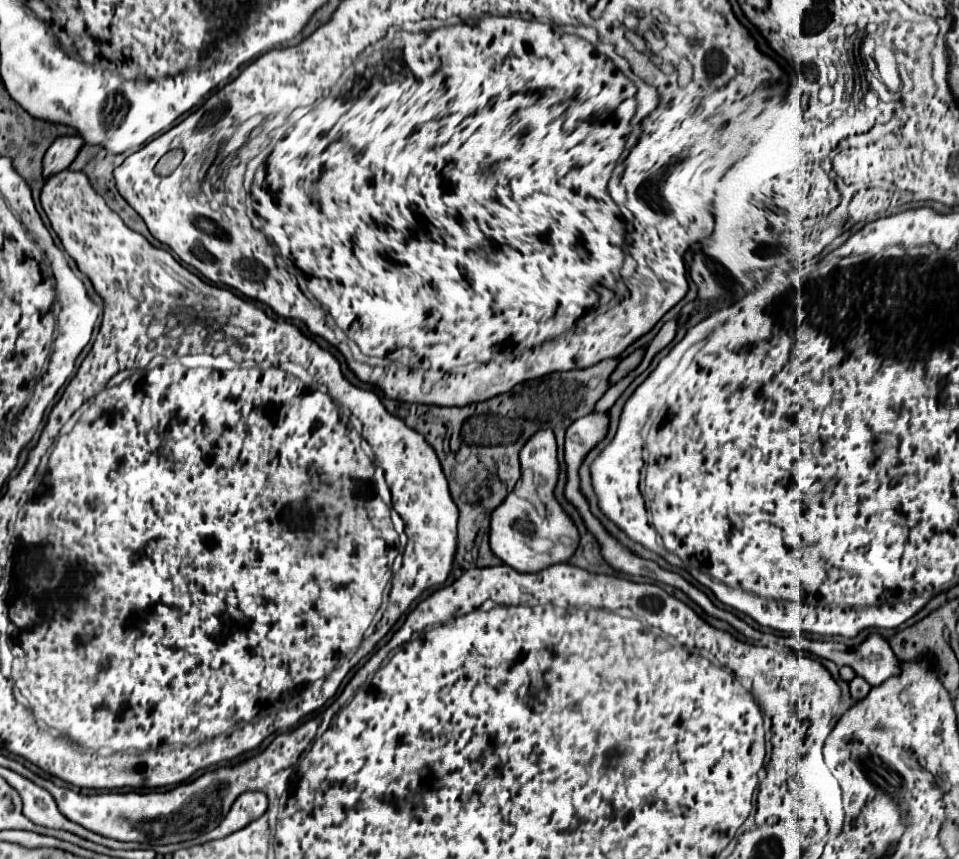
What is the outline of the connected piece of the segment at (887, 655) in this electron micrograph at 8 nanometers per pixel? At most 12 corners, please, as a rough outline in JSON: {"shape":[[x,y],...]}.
{"shape":[[877,633],[853,651],[821,641],[821,657],[849,665],[871,687],[901,673]]}

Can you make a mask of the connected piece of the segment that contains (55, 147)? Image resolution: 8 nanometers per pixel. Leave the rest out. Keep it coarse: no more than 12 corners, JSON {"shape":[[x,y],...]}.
{"shape":[[59,135],[43,159],[43,177],[67,169],[83,147],[79,135]]}

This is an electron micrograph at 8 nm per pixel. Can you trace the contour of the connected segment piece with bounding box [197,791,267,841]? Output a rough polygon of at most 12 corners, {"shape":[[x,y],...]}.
{"shape":[[261,791],[241,793],[227,817],[197,841],[221,839],[259,819],[267,809]]}

